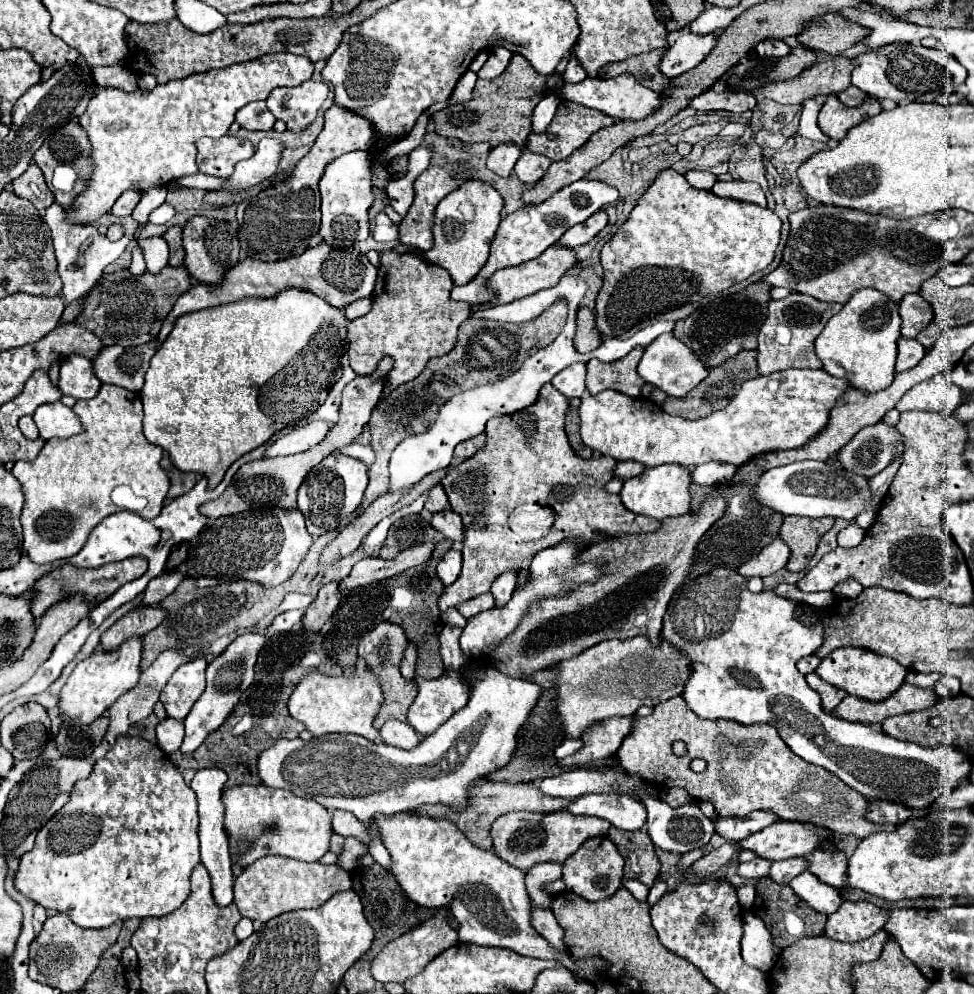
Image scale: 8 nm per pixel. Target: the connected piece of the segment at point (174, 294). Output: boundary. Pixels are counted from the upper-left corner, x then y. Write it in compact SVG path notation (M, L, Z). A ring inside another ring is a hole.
M165 266L159 274L143 272L139 276L129 270L103 274L93 290L85 296L77 322L93 332L105 346L141 346L157 338L163 320L171 312L175 300L191 288L191 276L185 266Z

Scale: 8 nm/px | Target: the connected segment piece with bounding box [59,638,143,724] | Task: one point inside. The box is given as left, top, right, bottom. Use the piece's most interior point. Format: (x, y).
(97, 681)

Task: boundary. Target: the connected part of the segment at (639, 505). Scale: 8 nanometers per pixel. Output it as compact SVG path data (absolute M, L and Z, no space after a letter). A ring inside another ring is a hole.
M661 464L655 468L647 468L641 476L625 480L621 500L625 507L635 514L651 516L657 520L667 516L679 516L689 512L689 482L691 474L687 468L675 464Z

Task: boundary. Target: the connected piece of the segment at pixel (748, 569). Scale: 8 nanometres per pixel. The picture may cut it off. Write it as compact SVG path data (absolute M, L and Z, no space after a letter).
M775 538L755 558L751 558L743 566L739 566L739 574L745 578L751 578L751 576L763 578L763 576L769 576L769 574L785 568L787 560L789 560L789 546L781 538Z

